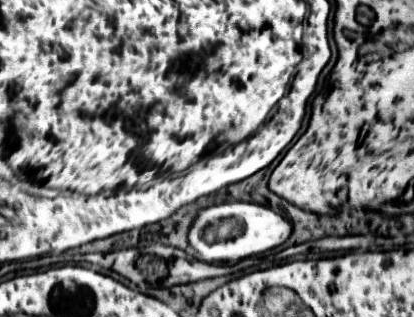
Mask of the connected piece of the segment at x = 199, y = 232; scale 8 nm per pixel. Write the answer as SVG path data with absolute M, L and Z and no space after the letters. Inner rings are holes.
M225 201L219 205L199 209L197 217L189 227L187 241L195 249L197 259L205 263L233 265L245 257L279 247L281 243L287 241L289 233L291 233L291 223L283 219L279 213L275 213L273 209L255 203Z

